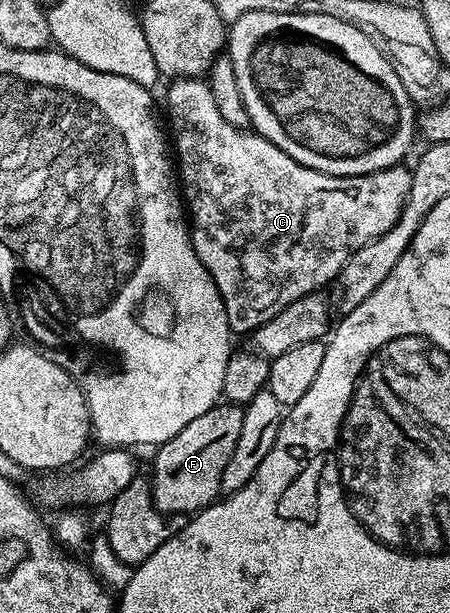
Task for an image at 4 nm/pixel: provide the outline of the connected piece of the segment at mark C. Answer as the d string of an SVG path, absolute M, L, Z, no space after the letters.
M202 78L172 79L166 85L168 86L167 119L171 122L169 135L173 140L174 154L177 156L177 179L181 184L181 195L189 208L189 226L193 249L197 253L197 257L201 257L201 265L205 265L205 269L209 269L209 273L221 293L221 301L225 305L225 313L232 332L250 333L256 331L258 327L265 325L265 321L277 317L277 313L281 313L281 309L285 309L285 305L293 305L293 301L297 301L301 297L322 292L326 283L334 284L354 251L361 249L370 239L381 237L386 231L393 229L393 225L398 221L411 188L412 168L410 166L390 167L368 175L326 175L317 169L309 169L305 165L293 161L293 157L289 157L281 149L277 149L277 145L273 145L266 137L254 130L229 125L229 121L225 121L225 117L221 117L217 105L213 105L210 82L204 81Z

